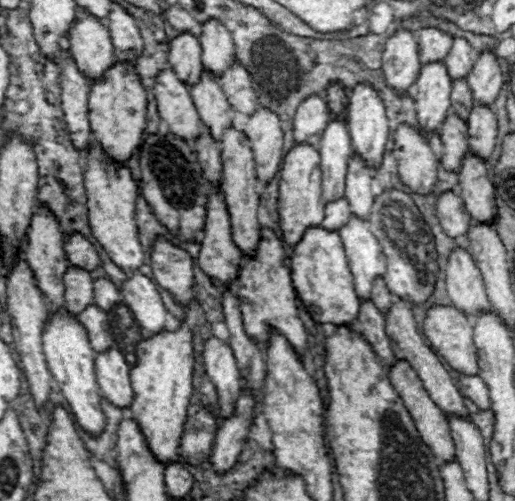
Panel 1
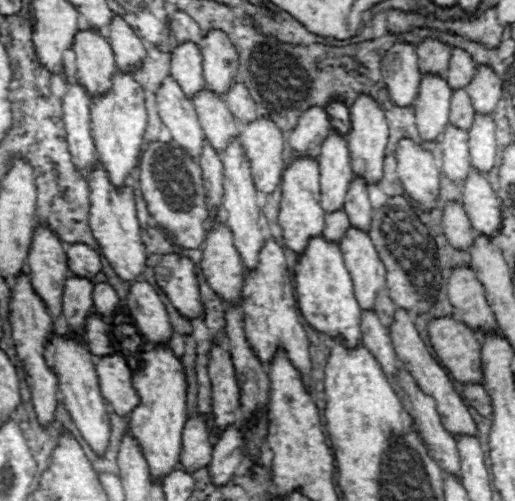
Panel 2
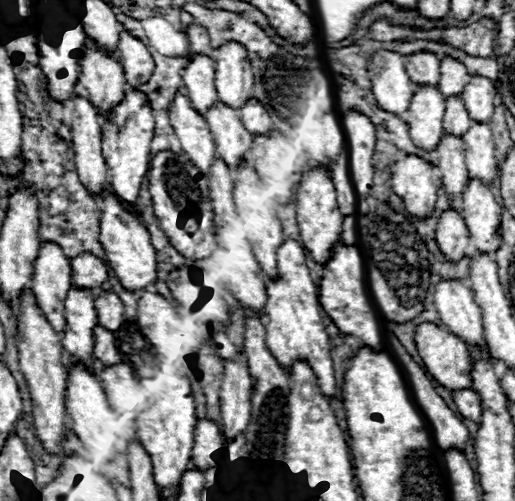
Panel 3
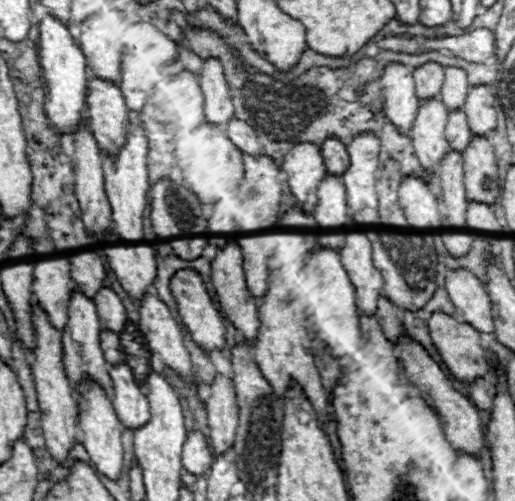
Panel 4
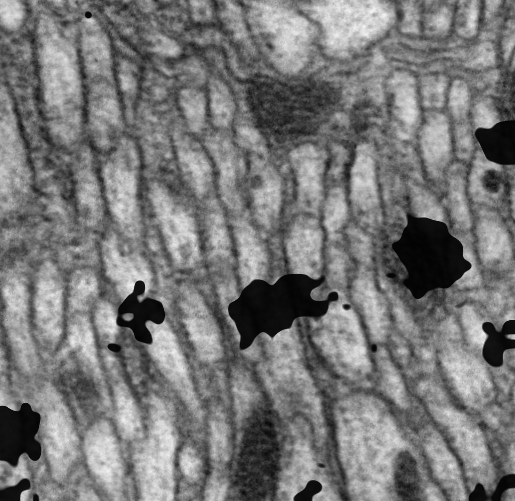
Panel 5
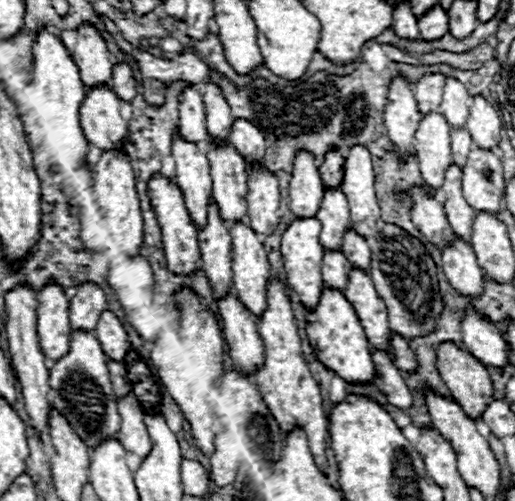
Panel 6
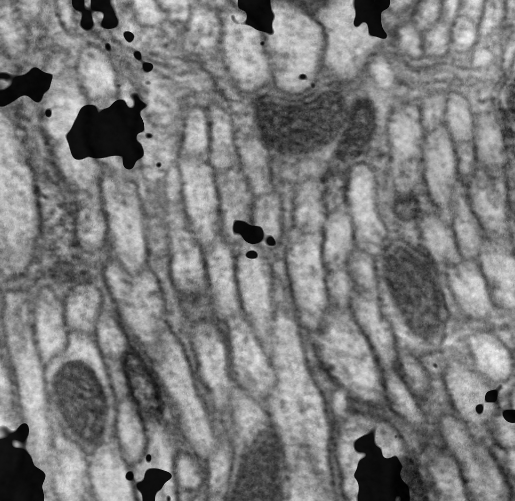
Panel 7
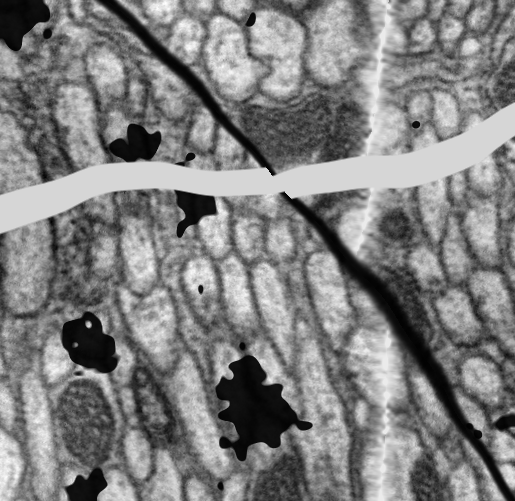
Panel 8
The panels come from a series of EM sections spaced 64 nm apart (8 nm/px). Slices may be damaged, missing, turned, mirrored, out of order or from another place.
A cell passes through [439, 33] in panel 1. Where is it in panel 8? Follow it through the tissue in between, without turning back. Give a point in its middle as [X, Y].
[420, 107]

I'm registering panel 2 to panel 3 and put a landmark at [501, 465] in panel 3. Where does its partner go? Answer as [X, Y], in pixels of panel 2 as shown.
[514, 467]

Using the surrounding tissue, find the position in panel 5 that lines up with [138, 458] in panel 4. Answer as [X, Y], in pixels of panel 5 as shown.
[134, 463]

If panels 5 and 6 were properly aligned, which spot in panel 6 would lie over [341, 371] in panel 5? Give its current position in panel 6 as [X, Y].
[337, 364]

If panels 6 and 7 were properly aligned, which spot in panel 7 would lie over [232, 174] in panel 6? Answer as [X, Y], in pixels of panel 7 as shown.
[236, 181]

